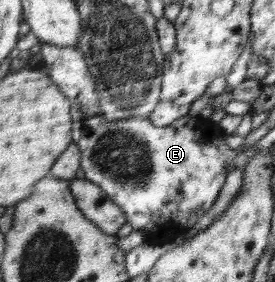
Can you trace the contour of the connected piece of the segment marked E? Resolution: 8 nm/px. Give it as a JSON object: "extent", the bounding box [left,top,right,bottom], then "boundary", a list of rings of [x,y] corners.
{"extent":[40,44,237,242],"boundary":[[[40,44],[42,59],[52,77],[51,80],[60,85],[60,89],[64,89],[68,97],[72,97],[72,121],[76,121],[72,137],[76,137],[76,145],[80,147],[79,169],[84,172],[83,177],[102,186],[107,196],[127,215],[127,223],[132,226],[132,231],[145,233],[154,242],[172,241],[178,235],[192,230],[219,199],[219,193],[225,184],[224,179],[227,179],[224,165],[236,158],[237,151],[232,151],[224,143],[226,131],[222,131],[218,122],[197,114],[183,117],[166,127],[156,126],[148,118],[109,120],[101,112],[97,81],[77,46]]]}

